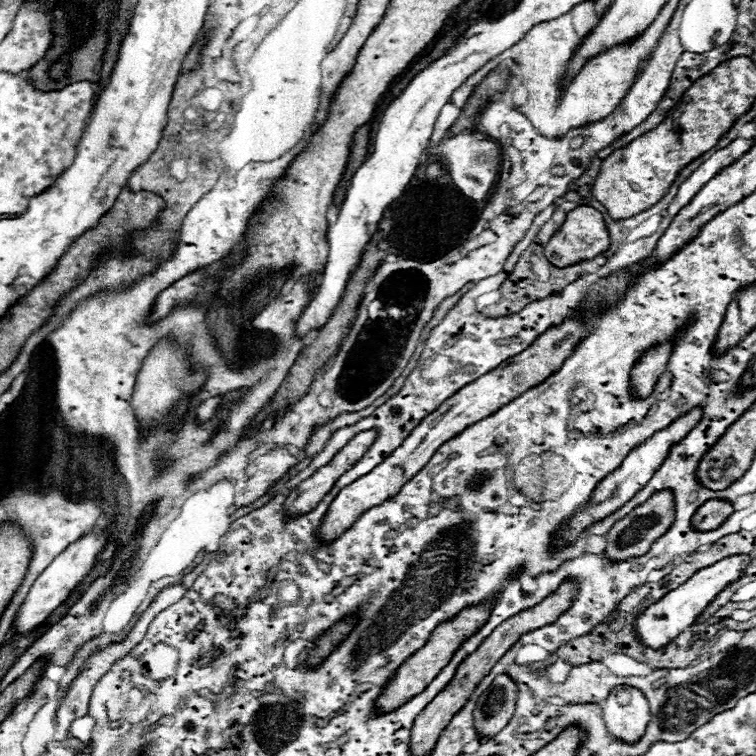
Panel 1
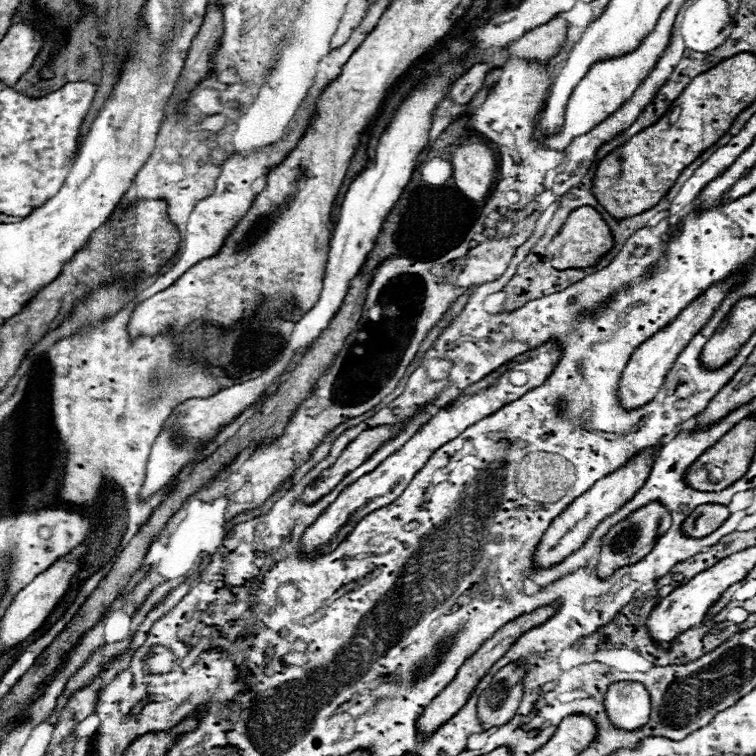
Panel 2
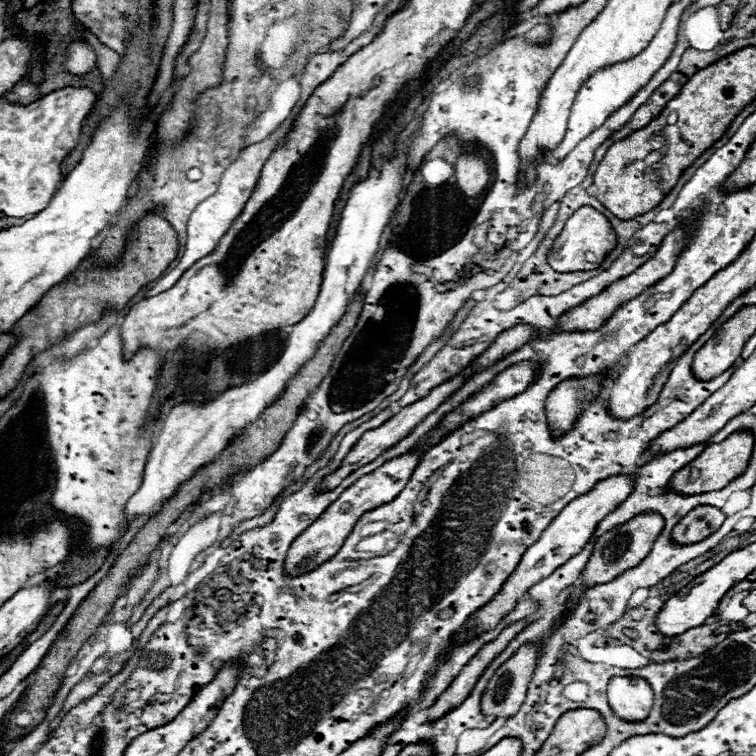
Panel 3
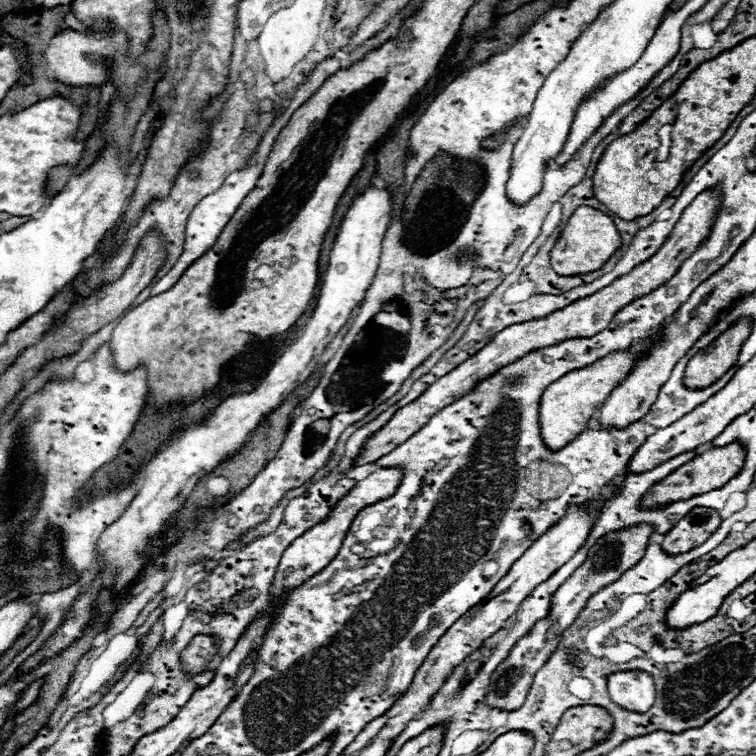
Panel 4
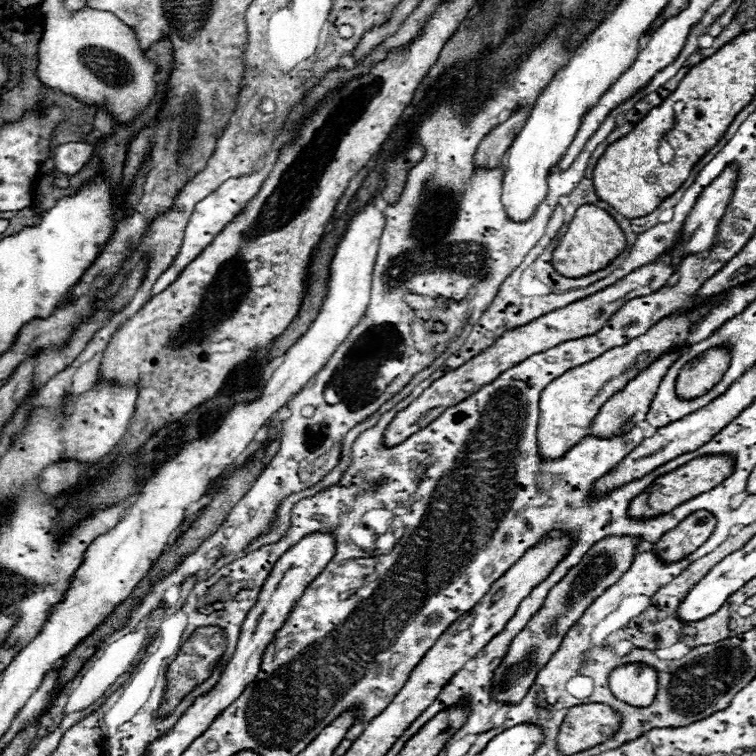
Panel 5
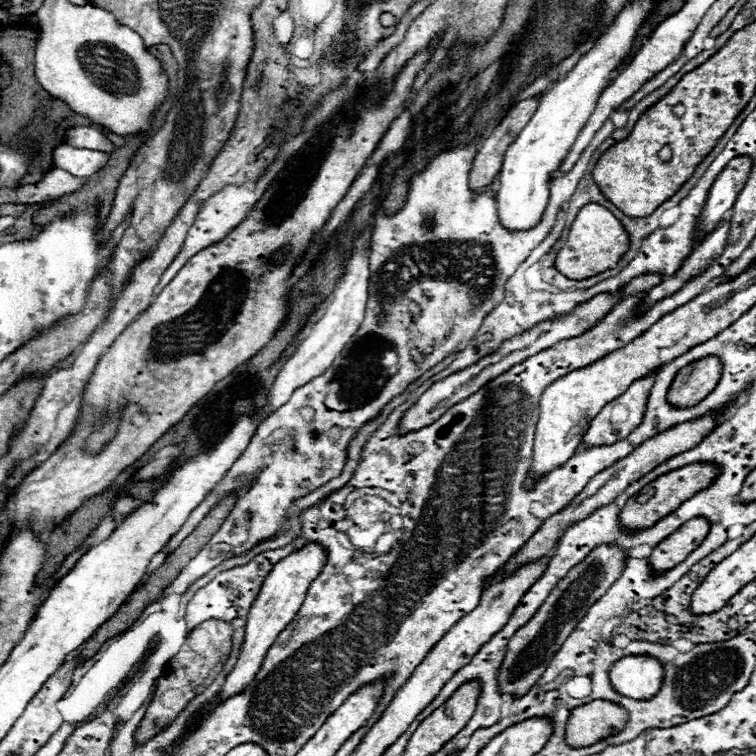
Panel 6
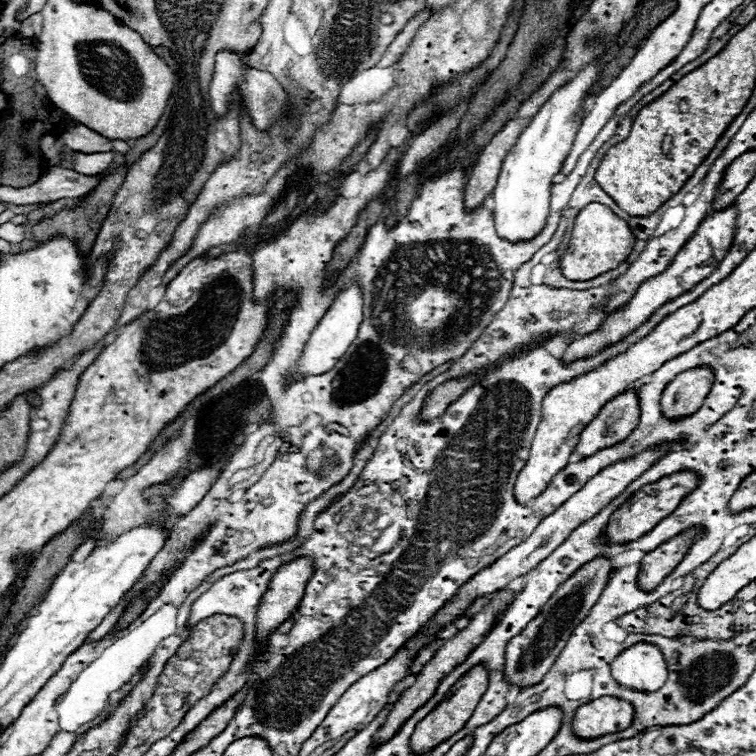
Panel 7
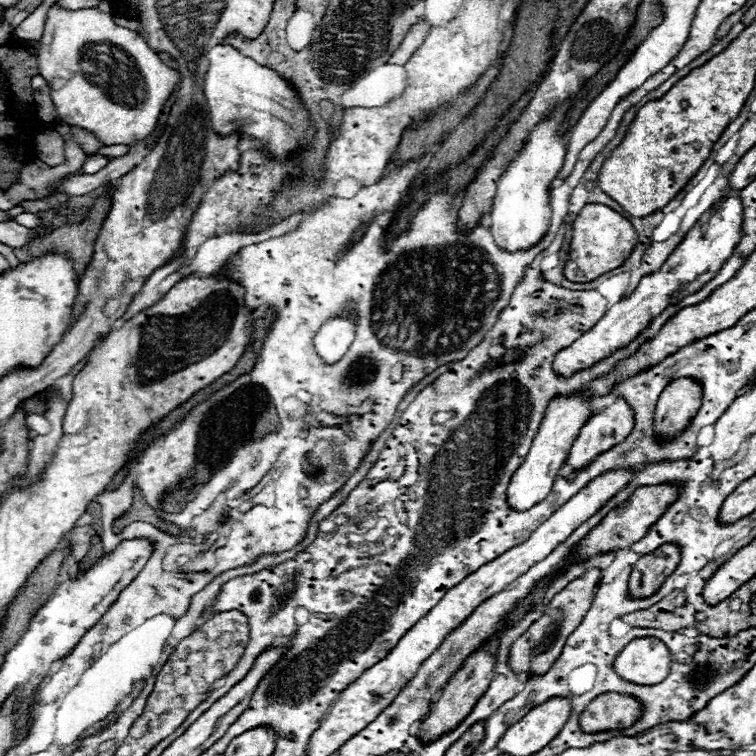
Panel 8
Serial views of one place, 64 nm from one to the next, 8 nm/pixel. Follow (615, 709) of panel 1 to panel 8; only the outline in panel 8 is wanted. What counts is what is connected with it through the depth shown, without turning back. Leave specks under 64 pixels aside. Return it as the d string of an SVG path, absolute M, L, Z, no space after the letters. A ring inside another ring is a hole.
M634 638L614 660L616 674L632 684L654 686L668 676L670 652L656 638Z

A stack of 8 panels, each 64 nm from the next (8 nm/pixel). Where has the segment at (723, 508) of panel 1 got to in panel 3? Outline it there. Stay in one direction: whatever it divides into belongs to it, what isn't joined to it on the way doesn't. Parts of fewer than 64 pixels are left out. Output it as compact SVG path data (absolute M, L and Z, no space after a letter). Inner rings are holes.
M698 506L692 512L688 512L674 528L672 538L678 544L692 544L700 542L712 532L716 532L722 522L726 520L726 514L716 506Z

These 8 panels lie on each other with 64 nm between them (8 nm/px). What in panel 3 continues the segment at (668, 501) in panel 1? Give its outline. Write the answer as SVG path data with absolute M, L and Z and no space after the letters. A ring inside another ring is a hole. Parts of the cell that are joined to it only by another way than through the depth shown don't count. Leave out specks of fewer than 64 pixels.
M646 512L646 514L638 514L634 518L630 518L628 522L608 530L606 534L602 534L596 544L594 544L594 552L590 556L588 566L582 572L582 582L586 586L594 586L594 584L604 584L614 580L618 574L622 574L628 568L638 566L650 552L652 544L656 542L656 538L660 536L664 528L664 518L658 512Z

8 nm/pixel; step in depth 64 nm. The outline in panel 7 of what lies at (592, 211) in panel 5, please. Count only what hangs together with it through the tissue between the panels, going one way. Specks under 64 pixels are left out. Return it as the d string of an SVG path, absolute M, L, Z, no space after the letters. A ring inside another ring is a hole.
M592 202L586 204L574 220L568 248L560 260L560 270L568 280L592 280L608 270L614 270L632 252L634 234L628 224L618 218L608 206Z

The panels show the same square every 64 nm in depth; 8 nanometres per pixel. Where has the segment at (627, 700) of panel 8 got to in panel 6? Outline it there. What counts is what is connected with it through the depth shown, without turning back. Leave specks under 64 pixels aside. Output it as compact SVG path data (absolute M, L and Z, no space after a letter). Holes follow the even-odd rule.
M594 700L570 712L564 742L574 748L596 744L626 726L626 710L606 700Z

